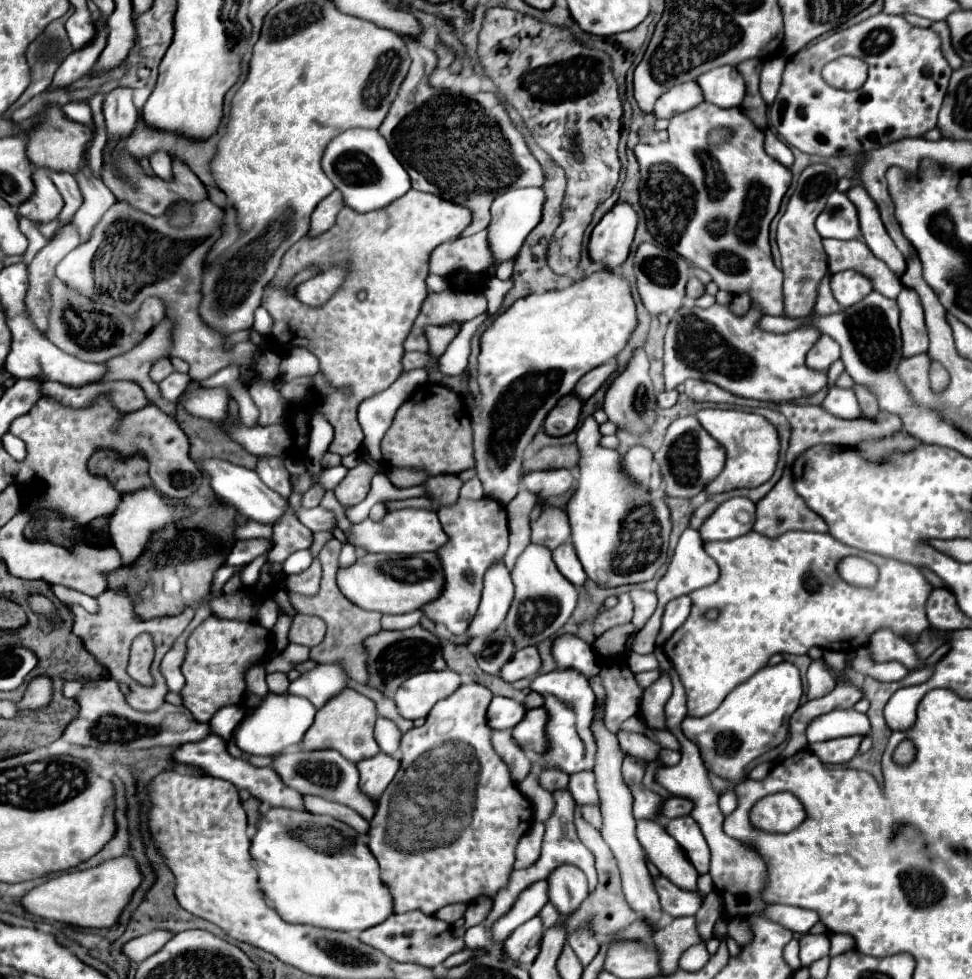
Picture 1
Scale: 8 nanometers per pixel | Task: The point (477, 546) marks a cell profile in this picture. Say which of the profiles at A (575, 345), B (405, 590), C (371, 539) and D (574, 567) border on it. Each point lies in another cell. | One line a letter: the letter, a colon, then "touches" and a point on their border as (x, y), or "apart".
A: touches (494, 499)
B: touches (444, 580)
C: touches (443, 529)
D: apart

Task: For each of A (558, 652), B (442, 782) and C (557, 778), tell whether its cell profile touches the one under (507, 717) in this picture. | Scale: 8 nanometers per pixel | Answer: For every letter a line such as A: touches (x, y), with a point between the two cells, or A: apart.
A: apart
B: touches (486, 715)
C: apart

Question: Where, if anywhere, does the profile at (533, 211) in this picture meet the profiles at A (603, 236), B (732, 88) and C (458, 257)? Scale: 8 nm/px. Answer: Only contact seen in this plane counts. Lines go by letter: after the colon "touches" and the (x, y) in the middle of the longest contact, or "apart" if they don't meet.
A: apart
B: apart
C: touches (489, 250)

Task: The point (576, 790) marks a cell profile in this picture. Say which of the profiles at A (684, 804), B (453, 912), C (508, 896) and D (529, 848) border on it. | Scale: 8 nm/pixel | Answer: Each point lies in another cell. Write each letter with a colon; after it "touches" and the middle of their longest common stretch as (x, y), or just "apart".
A: apart
B: apart
C: touches (570, 795)
D: apart

